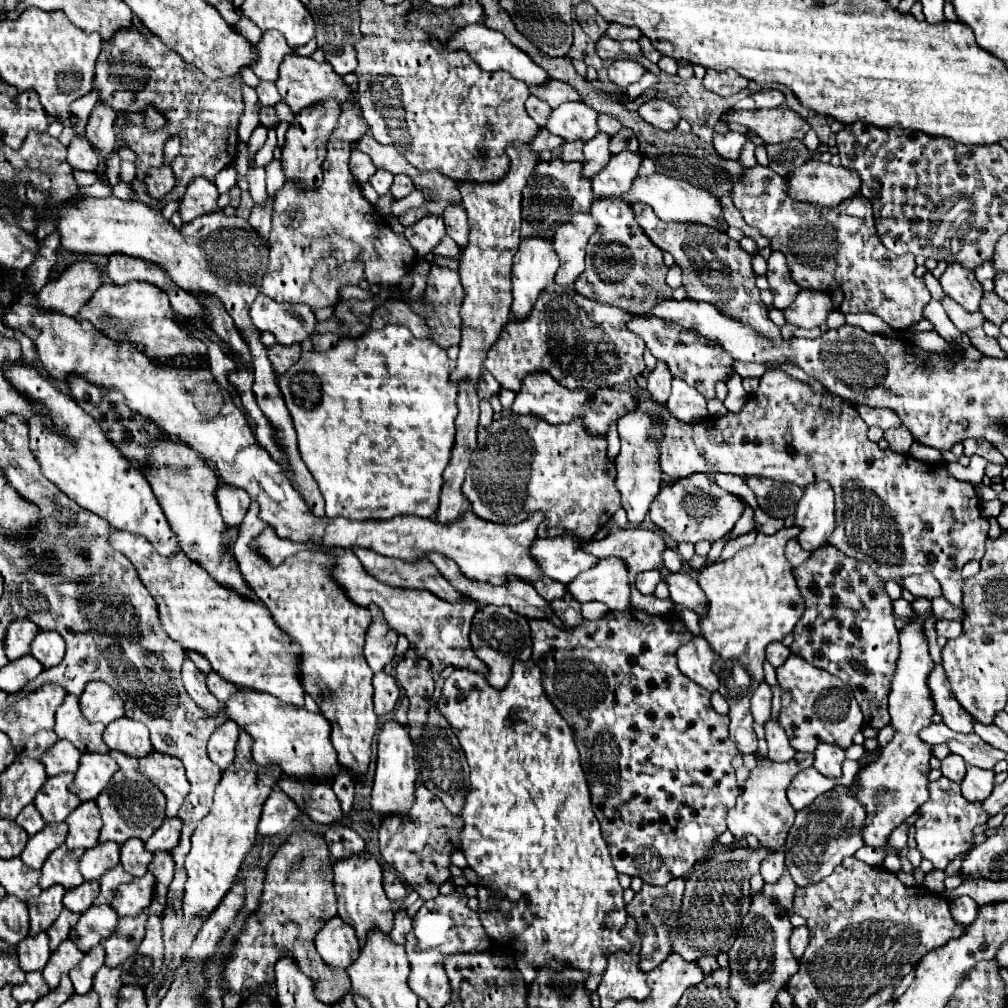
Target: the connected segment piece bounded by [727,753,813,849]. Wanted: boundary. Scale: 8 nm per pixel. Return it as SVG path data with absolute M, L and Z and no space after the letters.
M797 753L795 759L787 763L773 763L771 767L755 767L739 791L737 805L727 813L727 829L735 835L735 839L755 835L763 847L781 849L795 819L795 809L787 799L787 787L791 779L809 765L813 765L813 755Z

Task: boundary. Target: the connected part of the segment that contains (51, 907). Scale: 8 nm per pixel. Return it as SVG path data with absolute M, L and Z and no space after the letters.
M53 885L45 891L41 891L39 897L29 899L29 919L31 919L31 929L29 935L37 935L41 931L47 931L49 925L53 925L53 921L57 919L57 915L63 909L61 897L63 897L65 889L61 885Z

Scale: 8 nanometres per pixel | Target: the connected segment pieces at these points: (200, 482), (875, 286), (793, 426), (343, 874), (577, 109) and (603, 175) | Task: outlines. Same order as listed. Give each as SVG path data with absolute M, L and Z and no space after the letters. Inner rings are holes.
M165 439L153 447L153 453L149 455L149 469L143 475L151 483L157 501L161 501L161 507L185 555L197 561L223 587L229 587L231 591L251 599L251 589L245 579L241 579L241 571L233 559L231 547L223 543L227 525L221 519L217 499L213 499L213 491L217 491L219 479L215 471L205 463L205 459L201 459L191 447L185 447L185 443Z
M755 165L755 167L745 169L743 179L733 185L731 199L733 199L733 205L741 211L745 223L759 229L763 237L771 239L773 251L783 251L785 255L797 255L801 259L799 265L791 263L791 277L795 277L803 289L827 289L827 291L831 291L833 285L841 285L843 293L847 297L839 305L841 313L863 313L863 311L867 311L867 313L881 317L893 329L907 329L911 323L921 319L923 307L931 301L929 289L927 289L923 279L913 275L913 269L915 269L913 255L909 255L909 253L893 255L877 239L875 219L873 219L873 211L869 207L869 199L865 199L863 195L855 195L855 197L839 203L835 209L819 209L819 207L813 207L809 203L789 199L785 187L787 187L785 177L773 173L769 167ZM801 263L825 263L825 265L801 267Z
M767 369L765 375L761 377L761 401L759 401L759 395L753 393L749 395L747 403L743 405L743 409L739 413L727 413L725 417L709 417L705 421L699 421L699 423L683 423L679 419L675 419L673 415L665 417L667 421L667 431L665 431L665 439L659 447L661 451L661 471L671 477L671 479L681 479L681 477L687 477L691 473L713 473L713 471L723 471L723 473L735 473L735 475L757 475L757 477L769 477L769 479L777 479L777 481L787 481L787 483L795 483L799 487L807 487L809 483L813 481L827 481L833 491L835 491L835 507L839 509L839 515L835 515L835 531L829 535L829 545L841 549L845 555L853 557L853 559L861 559L865 563L869 563L869 567L873 567L873 571L877 571L877 575L885 581L901 581L909 575L917 575L917 573L933 573L939 583L941 583L941 589L943 589L943 597L953 603L955 607L963 607L963 577L961 577L961 567L971 561L971 559L977 559L983 557L985 553L985 539L987 539L987 531L989 531L989 521L981 515L981 501L977 497L977 491L971 483L963 483L963 481L957 481L953 479L945 465L943 463L923 463L923 461L917 461L913 459L911 455L901 455L901 453L895 453L891 449L879 449L877 443L869 441L867 437L867 425L865 421L859 417L857 409L849 403L849 401L843 401L839 397L833 397L833 395L819 395L819 393L813 393L805 383L785 375L783 371L775 371L775 369Z
M363 851L361 855L351 855L349 859L337 859L333 861L333 885L339 901L339 917L355 927L359 945L365 945L367 933L373 927L379 927L383 933L389 933L393 929L393 903L387 899L383 891L383 867L381 863L369 853Z
M563 103L553 109L547 129L565 141L589 141L597 133L597 111L585 103Z
M621 151L621 155L613 155L611 161L591 179L593 193L597 199L621 197L621 193L629 191L633 179L637 177L641 165L641 155L635 151Z

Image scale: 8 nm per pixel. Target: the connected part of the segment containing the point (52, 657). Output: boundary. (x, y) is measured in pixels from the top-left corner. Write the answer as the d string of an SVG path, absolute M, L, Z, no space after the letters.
M41 631L31 643L31 655L41 661L43 667L59 665L65 655L65 641L53 631Z

